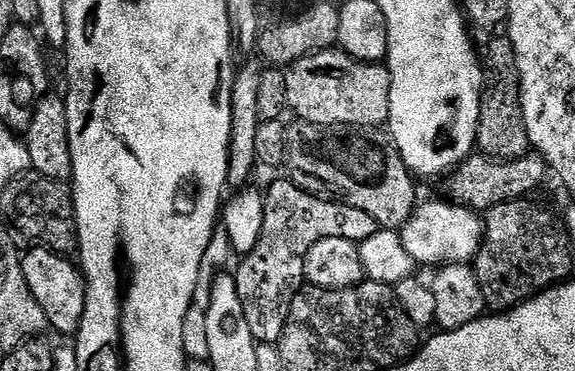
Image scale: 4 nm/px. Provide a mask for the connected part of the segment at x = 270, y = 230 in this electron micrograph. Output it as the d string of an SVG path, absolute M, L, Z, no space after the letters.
M281 179L275 182L274 188L265 189L263 228L259 240L250 253L238 260L238 269L232 272L244 322L259 345L277 345L278 339L282 337L282 327L286 325L285 315L278 312L282 295L283 300L287 295L286 287L293 280L303 279L302 263L310 247L335 231L335 201L313 196L303 188L294 187L290 179Z

